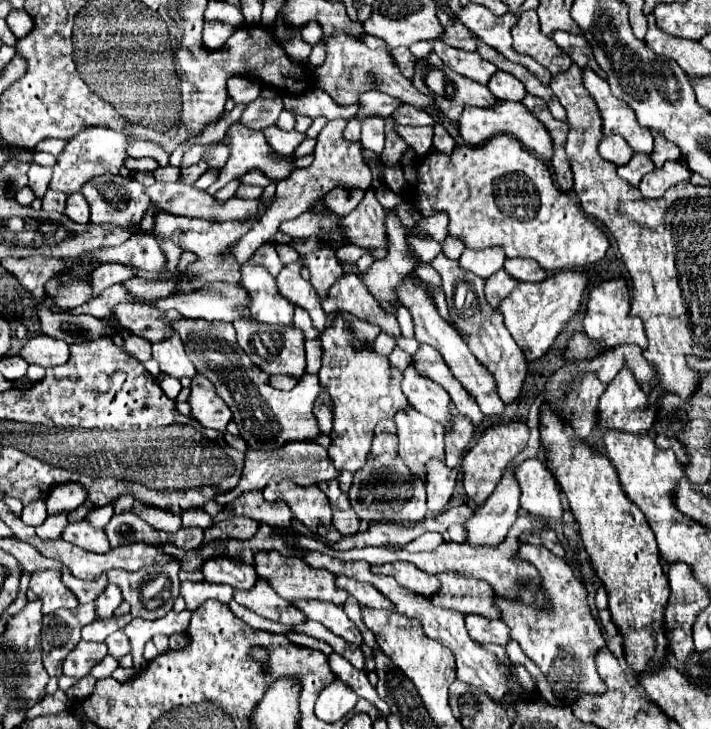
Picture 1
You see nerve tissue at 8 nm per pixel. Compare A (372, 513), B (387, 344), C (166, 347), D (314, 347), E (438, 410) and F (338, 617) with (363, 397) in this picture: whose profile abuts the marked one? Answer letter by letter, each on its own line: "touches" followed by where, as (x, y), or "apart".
A: touches (371, 442)
B: touches (378, 353)
C: apart
D: touches (322, 355)
E: touches (403, 392)
F: apart

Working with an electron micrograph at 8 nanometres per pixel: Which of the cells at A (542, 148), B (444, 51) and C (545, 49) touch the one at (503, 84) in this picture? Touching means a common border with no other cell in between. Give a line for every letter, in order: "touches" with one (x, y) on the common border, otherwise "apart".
A: touches (510, 101)
B: touches (491, 76)
C: apart

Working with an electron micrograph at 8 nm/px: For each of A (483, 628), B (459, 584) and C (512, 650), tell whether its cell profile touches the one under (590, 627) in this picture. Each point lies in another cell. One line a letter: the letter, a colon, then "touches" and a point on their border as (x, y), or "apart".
A: touches (507, 627)
B: touches (494, 603)
C: touches (519, 647)

